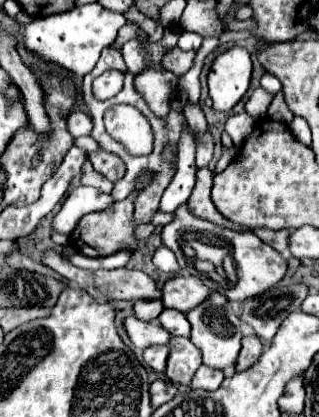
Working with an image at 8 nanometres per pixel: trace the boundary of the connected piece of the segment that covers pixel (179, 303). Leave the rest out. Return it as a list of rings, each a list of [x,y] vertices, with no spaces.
[[[177,275],[165,283],[161,301],[165,307],[173,307],[181,313],[187,313],[199,303],[203,303],[207,295],[211,295],[211,289],[205,287],[199,277]]]

